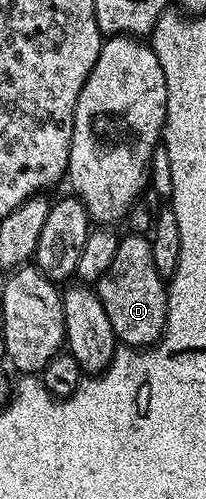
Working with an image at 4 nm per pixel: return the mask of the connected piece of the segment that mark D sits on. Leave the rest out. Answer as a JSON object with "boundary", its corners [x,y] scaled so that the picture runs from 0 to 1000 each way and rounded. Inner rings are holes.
{"boundary":[[[607,469],[578,479],[578,501],[558,519],[519,533],[519,549],[466,563],[471,593],[519,621],[539,661],[558,661],[573,683],[631,697],[714,697],[801,669],[801,647],[820,627],[811,569],[752,537],[728,475],[704,469]]]}

